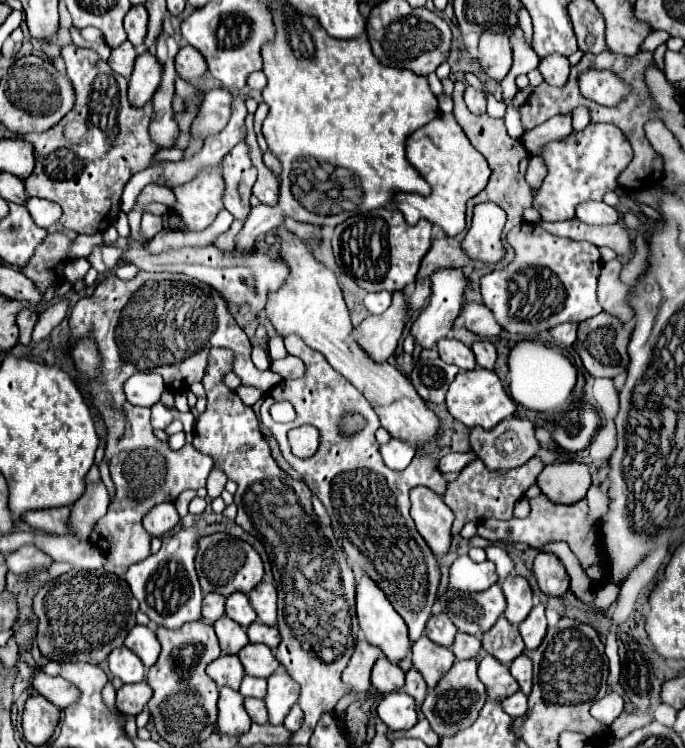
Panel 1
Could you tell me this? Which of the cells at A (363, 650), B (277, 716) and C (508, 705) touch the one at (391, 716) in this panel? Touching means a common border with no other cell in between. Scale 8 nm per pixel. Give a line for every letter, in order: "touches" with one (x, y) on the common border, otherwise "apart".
A: apart
B: apart
C: apart

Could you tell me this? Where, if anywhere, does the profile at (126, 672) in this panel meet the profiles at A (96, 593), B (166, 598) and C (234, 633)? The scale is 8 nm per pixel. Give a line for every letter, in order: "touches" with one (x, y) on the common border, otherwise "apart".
A: touches (114, 649)
B: apart
C: apart

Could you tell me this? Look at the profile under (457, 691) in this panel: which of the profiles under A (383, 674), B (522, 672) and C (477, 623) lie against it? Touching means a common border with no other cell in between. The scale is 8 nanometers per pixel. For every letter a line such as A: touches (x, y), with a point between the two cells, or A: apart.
A: apart
B: apart
C: apart

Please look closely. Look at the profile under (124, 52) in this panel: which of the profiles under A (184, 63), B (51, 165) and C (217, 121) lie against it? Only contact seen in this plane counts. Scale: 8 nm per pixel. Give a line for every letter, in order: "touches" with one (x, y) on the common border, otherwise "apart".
A: apart
B: touches (116, 71)
C: apart

